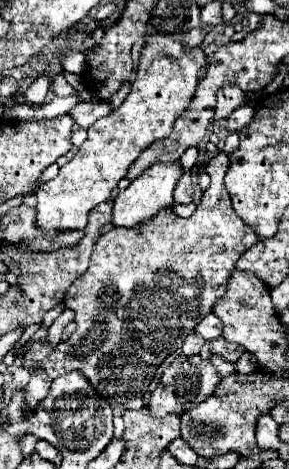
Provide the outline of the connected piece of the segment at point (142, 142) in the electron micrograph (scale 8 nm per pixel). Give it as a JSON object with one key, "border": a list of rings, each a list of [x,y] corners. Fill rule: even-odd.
{"border":[[[187,20],[187,30],[179,30],[179,34],[151,34],[147,38],[147,44],[141,50],[137,78],[131,84],[125,102],[113,110],[113,114],[99,118],[87,130],[87,140],[81,144],[75,158],[59,168],[59,174],[37,190],[37,226],[41,230],[83,230],[89,210],[107,202],[111,190],[125,178],[137,156],[155,140],[171,134],[175,118],[187,110],[195,96],[201,68],[207,62],[203,48],[185,46],[189,32],[191,22]]]}

